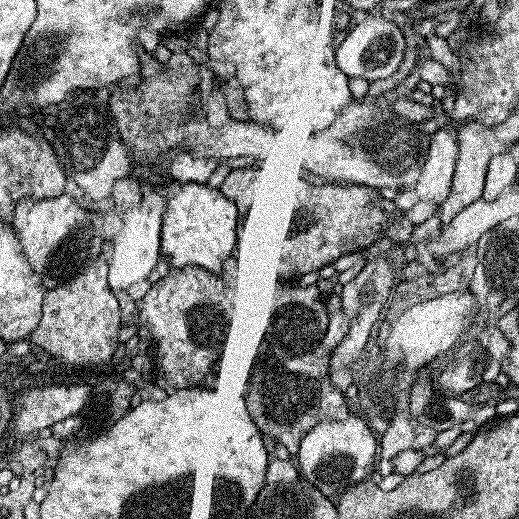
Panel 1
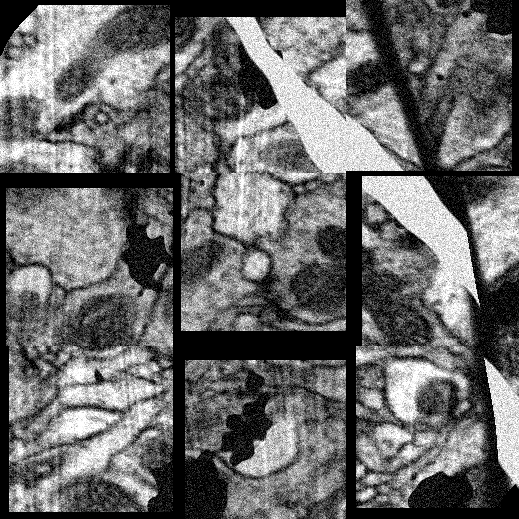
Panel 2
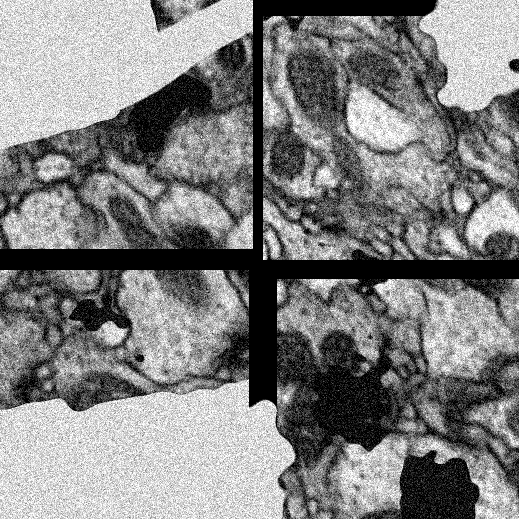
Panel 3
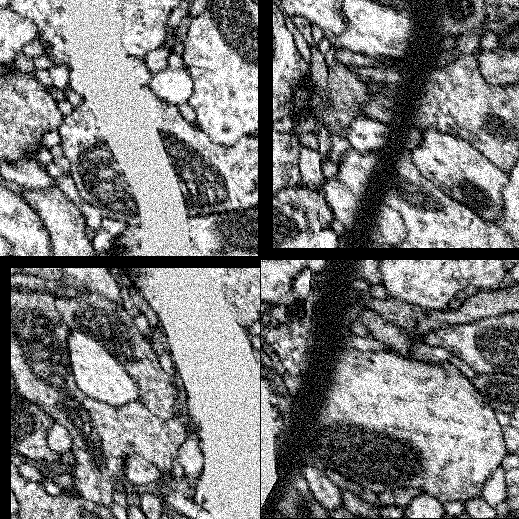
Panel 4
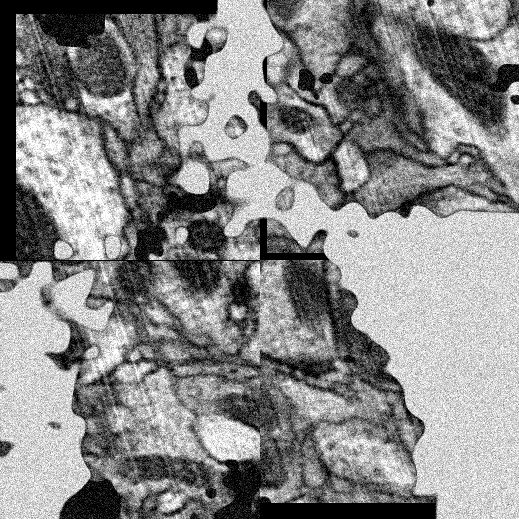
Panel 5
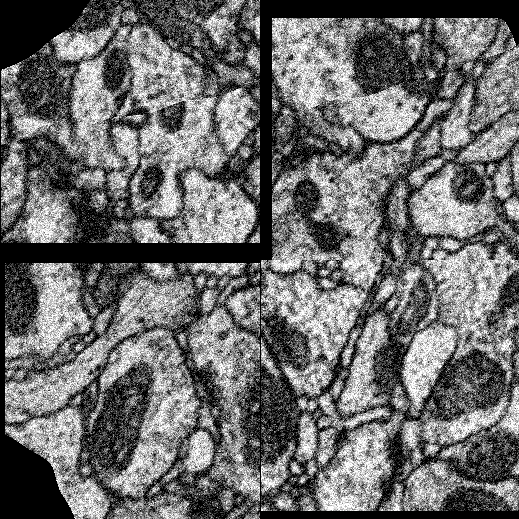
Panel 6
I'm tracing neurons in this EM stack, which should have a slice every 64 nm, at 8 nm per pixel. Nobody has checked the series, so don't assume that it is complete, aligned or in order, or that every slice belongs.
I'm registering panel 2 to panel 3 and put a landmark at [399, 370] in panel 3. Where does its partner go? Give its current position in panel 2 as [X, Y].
[387, 219]

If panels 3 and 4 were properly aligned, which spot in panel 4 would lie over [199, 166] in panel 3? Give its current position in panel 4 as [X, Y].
[443, 113]

